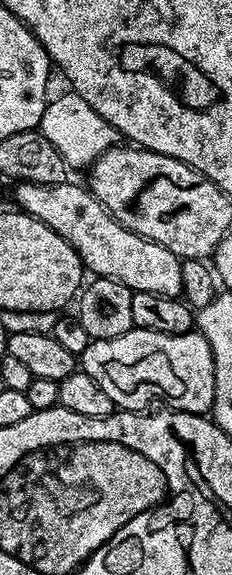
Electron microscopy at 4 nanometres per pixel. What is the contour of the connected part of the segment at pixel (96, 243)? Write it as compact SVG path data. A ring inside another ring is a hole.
M17 183L16 204L19 211L27 212L38 222L50 226L78 254L81 264L93 277L117 280L132 293L180 296L182 293L181 259L166 246L148 240L137 232L122 226L98 202L98 198L83 183L41 184Z

